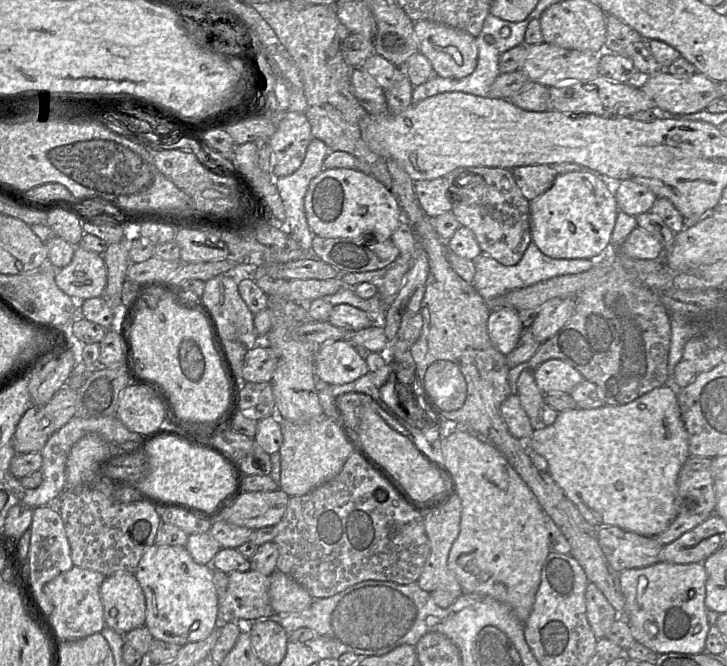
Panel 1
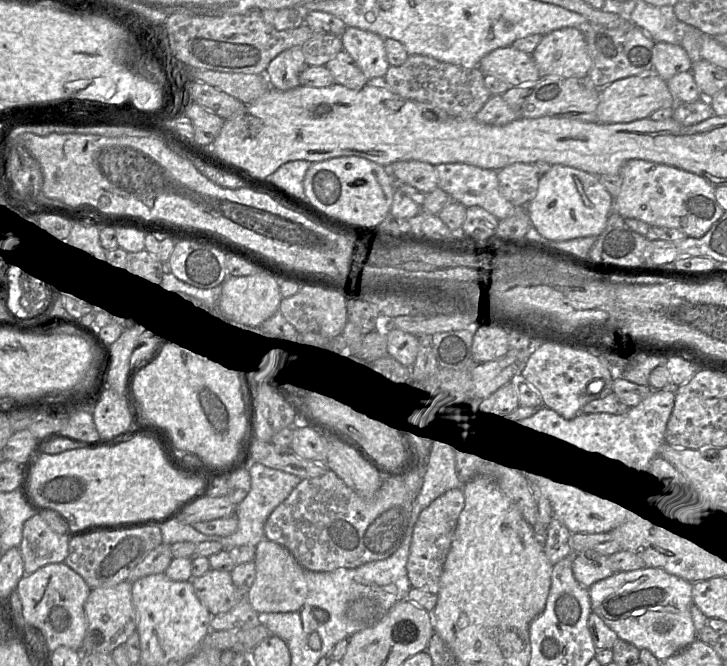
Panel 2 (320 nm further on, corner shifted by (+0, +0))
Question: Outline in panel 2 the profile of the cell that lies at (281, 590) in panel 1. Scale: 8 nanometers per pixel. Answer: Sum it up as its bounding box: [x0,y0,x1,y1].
[245,539,308,615]

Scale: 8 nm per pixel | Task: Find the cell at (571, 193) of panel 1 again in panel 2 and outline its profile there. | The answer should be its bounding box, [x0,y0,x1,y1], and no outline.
[525,164,613,241]

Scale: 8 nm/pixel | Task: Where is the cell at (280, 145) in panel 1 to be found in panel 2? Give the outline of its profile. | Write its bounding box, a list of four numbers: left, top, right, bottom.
[266,46,306,91]

